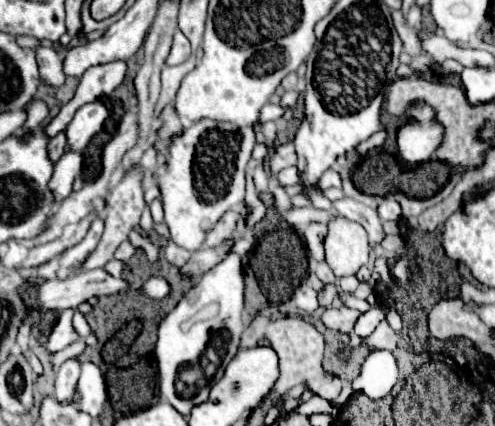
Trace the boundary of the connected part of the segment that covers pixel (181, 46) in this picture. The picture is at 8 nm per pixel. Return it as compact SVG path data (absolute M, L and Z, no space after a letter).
M176 32L174 46L172 46L172 52L168 56L168 64L180 64L188 56L190 56L190 42L186 40L186 36L182 32Z

